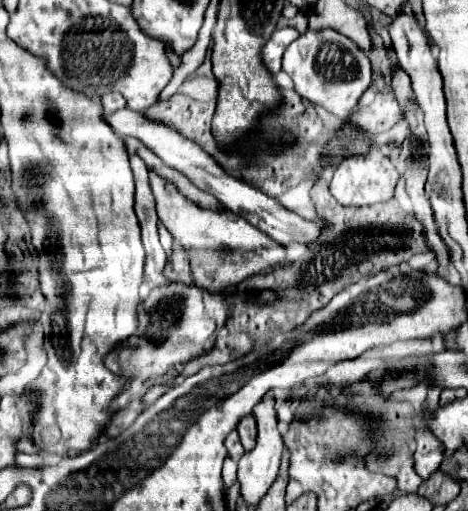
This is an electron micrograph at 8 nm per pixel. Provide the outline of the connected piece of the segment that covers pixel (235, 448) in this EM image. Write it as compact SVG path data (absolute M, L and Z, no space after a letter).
M231 431L231 433L227 435L225 447L227 447L229 457L231 457L233 461L239 461L239 459L243 457L243 453L245 453L245 449L243 449L243 445L241 445L241 441L239 441L239 435L237 435L235 431Z

